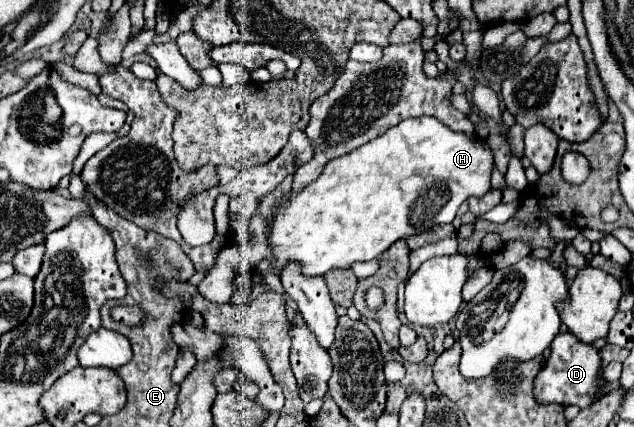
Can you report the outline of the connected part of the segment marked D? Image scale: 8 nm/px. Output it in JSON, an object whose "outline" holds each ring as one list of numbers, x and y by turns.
{"outline":[[558,333,550,345,552,353,534,381,534,395,540,403,560,403,560,405,578,405,580,409,588,407,594,401,598,387,604,383,600,373,600,355,598,349,578,341,572,333]]}

